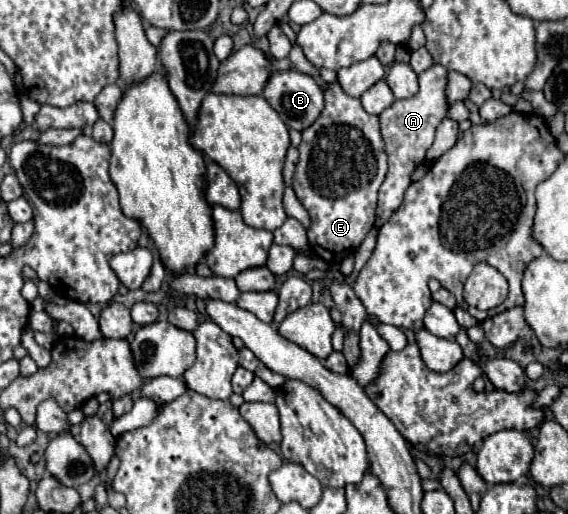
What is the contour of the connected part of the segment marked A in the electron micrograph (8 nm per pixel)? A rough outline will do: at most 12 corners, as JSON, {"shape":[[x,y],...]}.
{"shape":[[448,69],[380,113],[388,175],[376,227],[400,207],[446,117]]}

